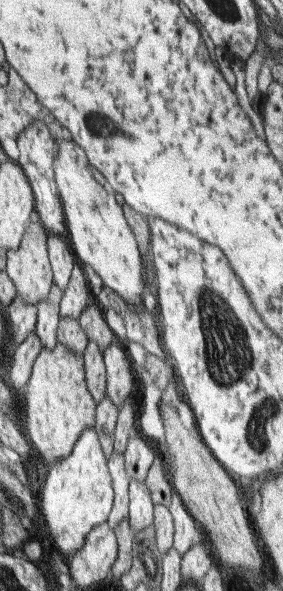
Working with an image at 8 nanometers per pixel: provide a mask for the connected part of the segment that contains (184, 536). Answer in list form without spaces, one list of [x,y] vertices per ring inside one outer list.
[[[176,490],[172,493],[168,507],[174,519],[173,547],[179,550],[178,554],[183,557],[186,551],[202,538],[202,532],[197,520],[190,514]]]

